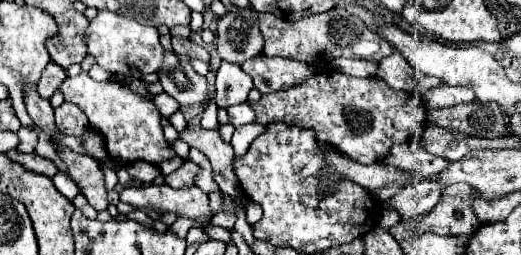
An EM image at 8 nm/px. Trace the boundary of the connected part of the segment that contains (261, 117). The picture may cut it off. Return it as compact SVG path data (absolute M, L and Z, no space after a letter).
M321 72L313 76L313 80L307 80L299 88L289 88L273 94L263 94L259 102L251 104L251 108L257 114L259 124L269 124L269 122L283 122L289 126L299 126L299 128L311 128L315 130L315 136L319 142L335 146L339 152L345 156L361 162L361 164L373 164L385 160L393 144L403 144L409 142L417 136L419 128L427 122L427 110L409 104L405 92L395 92L391 90L381 78L353 78L349 74L341 72Z

